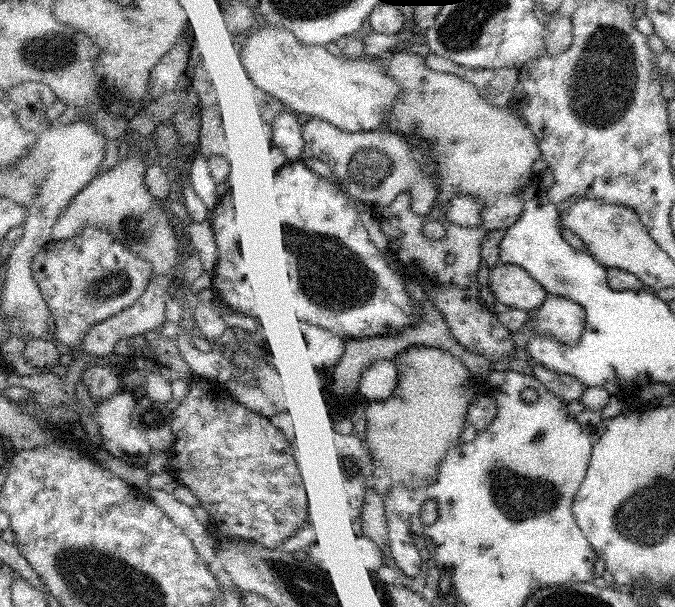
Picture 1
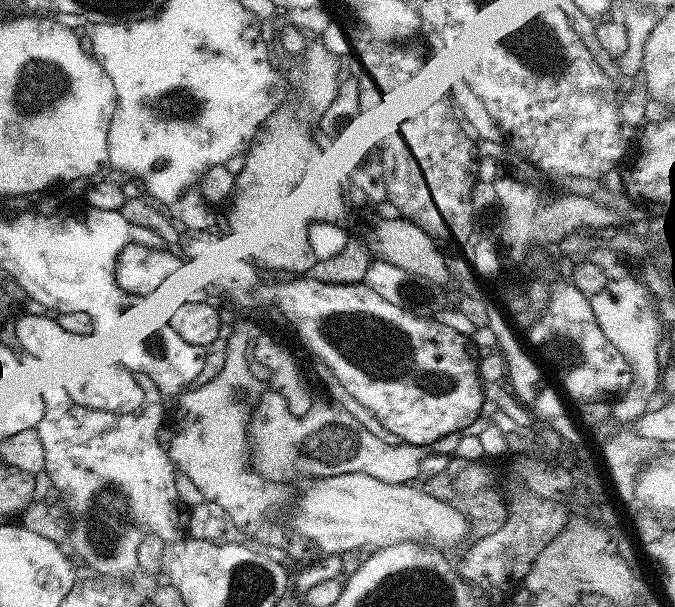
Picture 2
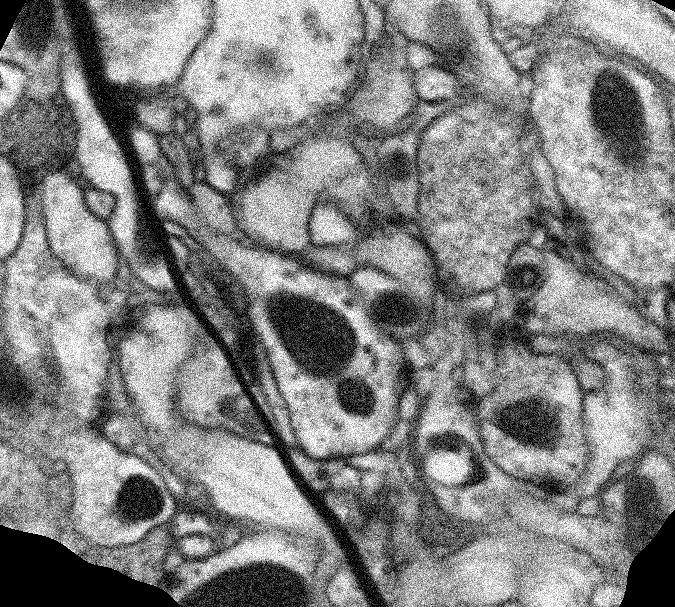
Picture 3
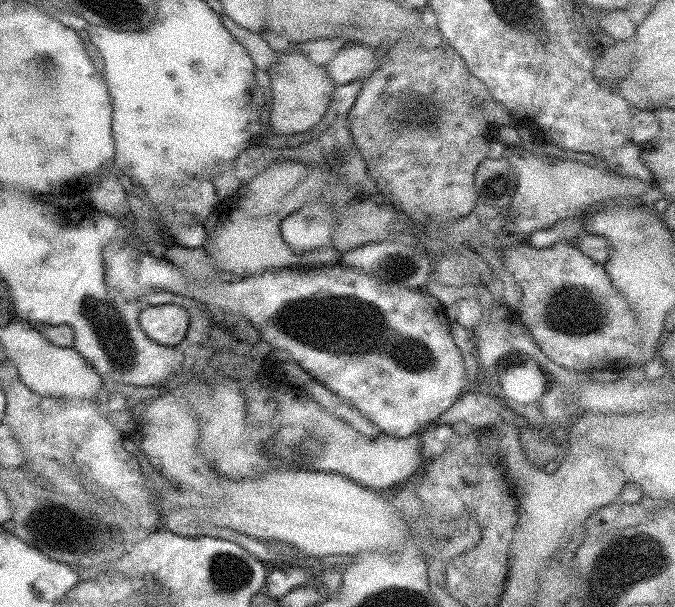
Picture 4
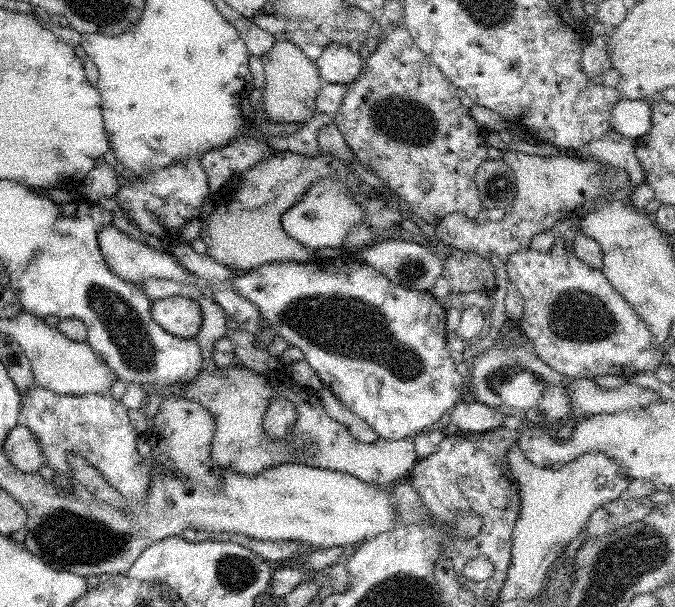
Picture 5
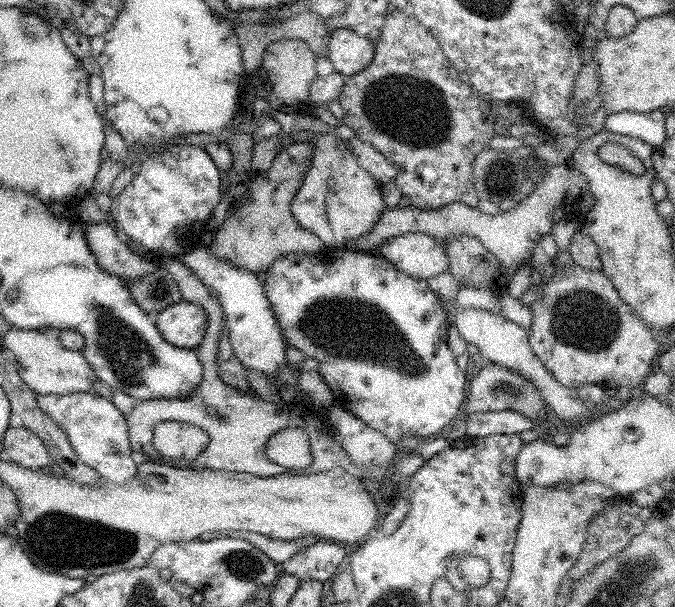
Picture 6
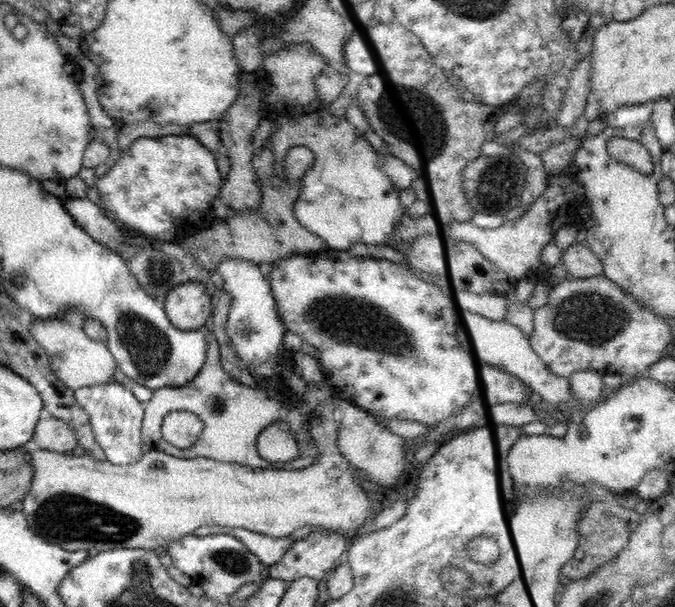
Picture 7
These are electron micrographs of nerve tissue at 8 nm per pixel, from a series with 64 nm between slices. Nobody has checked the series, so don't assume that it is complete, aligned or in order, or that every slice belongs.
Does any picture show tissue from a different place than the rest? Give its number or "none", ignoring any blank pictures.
none

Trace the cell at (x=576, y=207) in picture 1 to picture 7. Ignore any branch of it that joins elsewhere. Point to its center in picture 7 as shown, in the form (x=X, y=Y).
(x=77, y=361)

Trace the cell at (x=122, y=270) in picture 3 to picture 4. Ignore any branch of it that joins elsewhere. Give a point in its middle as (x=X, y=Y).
(x=196, y=357)

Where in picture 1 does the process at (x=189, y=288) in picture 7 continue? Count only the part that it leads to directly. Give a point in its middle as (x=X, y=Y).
(x=513, y=287)

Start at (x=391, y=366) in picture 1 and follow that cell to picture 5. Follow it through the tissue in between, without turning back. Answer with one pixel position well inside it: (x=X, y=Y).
(x=320, y=220)

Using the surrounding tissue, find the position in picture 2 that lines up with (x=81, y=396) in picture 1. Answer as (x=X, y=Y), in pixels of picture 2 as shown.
(x=549, y=235)

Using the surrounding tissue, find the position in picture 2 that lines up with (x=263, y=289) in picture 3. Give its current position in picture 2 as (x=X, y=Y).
(x=300, y=313)

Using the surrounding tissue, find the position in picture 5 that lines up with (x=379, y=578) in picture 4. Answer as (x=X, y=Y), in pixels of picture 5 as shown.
(x=384, y=565)

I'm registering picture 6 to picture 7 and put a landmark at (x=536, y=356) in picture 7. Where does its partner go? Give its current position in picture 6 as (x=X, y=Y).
(x=539, y=361)

